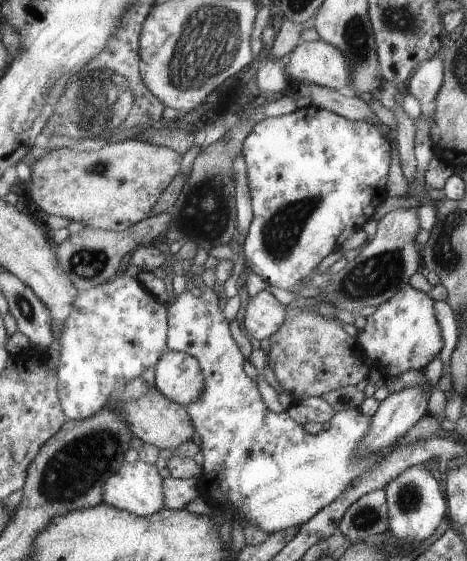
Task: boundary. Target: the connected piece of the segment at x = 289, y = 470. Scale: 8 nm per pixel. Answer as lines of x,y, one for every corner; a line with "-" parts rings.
192,283
188,284
175,302
168,305
167,325
168,350
193,356
203,374
202,395
188,403
186,409
200,438
199,450
203,453
204,486
200,494
208,504
215,503
217,499
216,505
221,509
221,514
216,518
218,528
223,520
224,510
231,511
232,519
240,518
241,527
243,522
248,522
268,535
298,527
314,517
320,509
330,505
344,489
350,488
356,480
370,473
380,461
386,461
394,449
399,449
400,445
415,445
416,441
436,437
436,430
448,425
446,420
434,418
432,414
422,416
393,445
379,451
364,451
361,440
366,436
369,418
361,415
359,409
348,409
335,412
330,426
313,436
285,414
266,410
256,384
242,372
244,356
240,354
228,332
228,322
218,310
218,300
212,289
201,283
199,288
194,288

